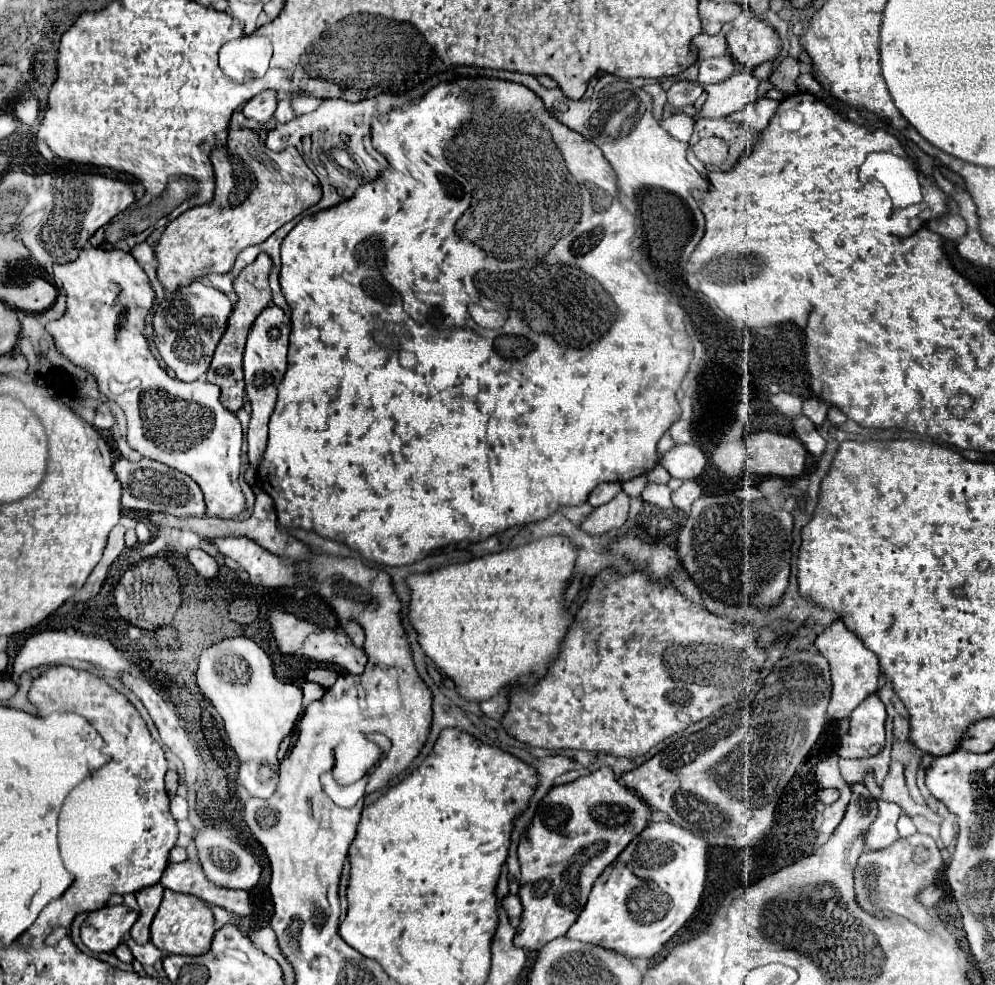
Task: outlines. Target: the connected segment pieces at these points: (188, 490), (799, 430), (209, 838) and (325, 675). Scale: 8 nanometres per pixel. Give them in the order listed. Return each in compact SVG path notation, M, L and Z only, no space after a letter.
M120 458L114 462L114 472L118 474L122 482L122 506L130 510L146 510L146 512L168 512L178 518L186 516L204 516L204 496L200 486L186 474L168 468L162 462L154 460L140 460L130 462L126 458Z
M798 416L798 418L794 418L794 430L796 430L796 436L802 440L802 444L808 448L808 452L818 462L822 452L826 452L826 440L818 434L814 424L810 424L810 420L806 420L806 416Z
M206 828L206 830L198 832L196 846L198 846L200 864L202 864L204 872L206 872L206 876L214 884L224 886L224 888L238 888L238 890L252 890L258 884L262 868L256 862L256 858L252 856L252 852L248 852L238 840L228 838L222 832L218 832L218 830Z
M314 668L314 670L310 670L310 672L308 672L308 676L306 676L306 678L308 678L308 680L314 680L314 682L318 682L318 684L326 686L326 688L330 688L330 686L336 682L338 674L336 674L336 672L332 672L332 670L326 670L326 668Z

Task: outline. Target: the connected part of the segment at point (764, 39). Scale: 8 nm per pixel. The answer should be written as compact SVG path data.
M754 18L754 28L744 28L744 30L732 28L726 36L726 42L730 54L748 70L754 70L766 60L768 62L776 60L782 50L782 40L778 32L770 24L756 18Z

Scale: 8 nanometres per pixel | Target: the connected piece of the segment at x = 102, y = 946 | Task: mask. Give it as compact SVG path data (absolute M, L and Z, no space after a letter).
M104 906L88 914L82 924L82 942L92 952L112 952L134 926L138 914L128 906Z

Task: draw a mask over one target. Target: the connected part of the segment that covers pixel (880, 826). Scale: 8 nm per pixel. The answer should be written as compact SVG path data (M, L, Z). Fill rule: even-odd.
M884 800L878 802L878 816L870 824L868 832L864 834L864 844L868 850L886 848L900 838L898 830L896 830L896 822L898 822L900 814L902 814L902 810L898 804L884 802Z

